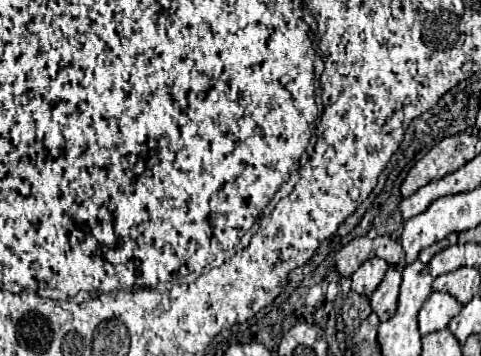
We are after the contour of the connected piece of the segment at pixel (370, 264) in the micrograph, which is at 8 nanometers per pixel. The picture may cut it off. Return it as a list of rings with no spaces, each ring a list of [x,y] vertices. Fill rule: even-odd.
[[[370,258],[366,260],[350,278],[352,278],[352,290],[364,296],[372,296],[376,286],[382,282],[384,272],[388,270],[388,264],[382,258]]]

